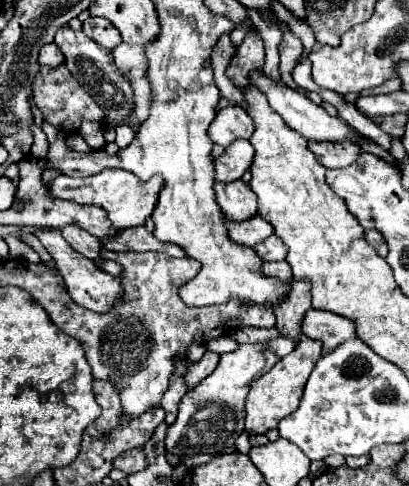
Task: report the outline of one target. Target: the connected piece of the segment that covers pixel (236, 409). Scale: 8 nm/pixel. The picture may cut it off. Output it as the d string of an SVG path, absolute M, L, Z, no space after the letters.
M266 342L238 344L236 350L222 354L218 368L180 400L178 418L168 428L166 450L180 454L182 460L186 460L200 452L210 452L212 448L218 448L218 444L222 446L224 438L228 438L228 446L234 446L236 438L244 432L244 402L252 380L270 372L278 360L280 356L276 356Z

